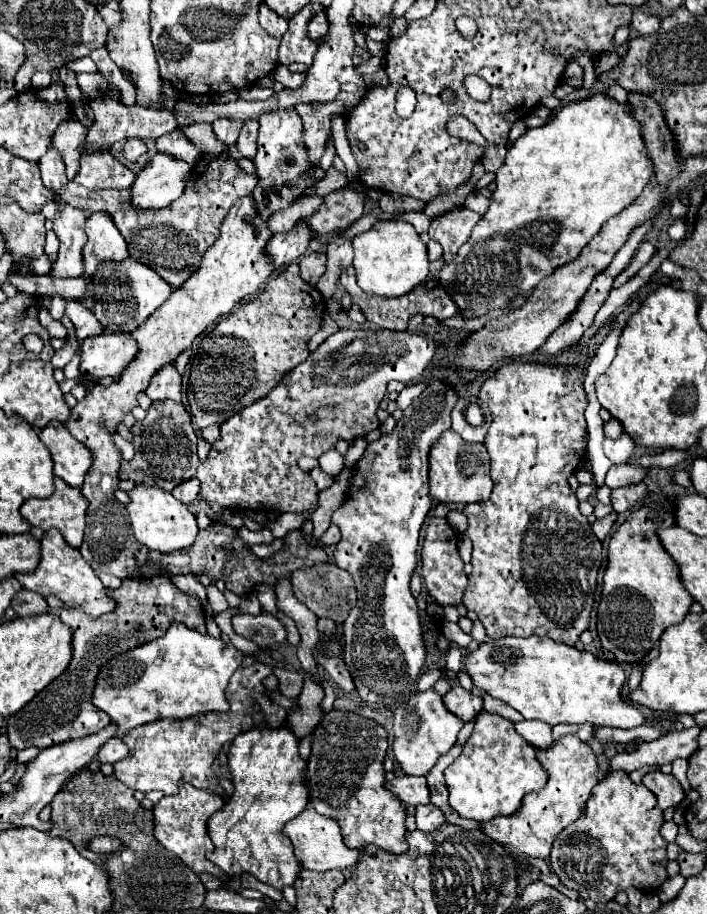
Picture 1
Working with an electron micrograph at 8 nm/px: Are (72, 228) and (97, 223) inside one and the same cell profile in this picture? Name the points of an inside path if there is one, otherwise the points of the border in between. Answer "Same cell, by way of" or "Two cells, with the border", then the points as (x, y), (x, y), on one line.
Two cells, with the border (84, 272), (84, 261), (82, 258), (82, 252), (83, 247), (86, 245), (87, 242), (87, 236), (84, 230), (86, 218)

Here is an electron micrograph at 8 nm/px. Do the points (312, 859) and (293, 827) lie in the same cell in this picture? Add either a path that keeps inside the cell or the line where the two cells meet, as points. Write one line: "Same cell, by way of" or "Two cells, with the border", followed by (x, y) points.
Same cell, by way of (309, 834)

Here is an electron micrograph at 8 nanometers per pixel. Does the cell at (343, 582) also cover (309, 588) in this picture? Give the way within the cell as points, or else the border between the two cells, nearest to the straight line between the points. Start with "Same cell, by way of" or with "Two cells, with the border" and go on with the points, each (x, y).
Same cell, by way of (326, 584)

